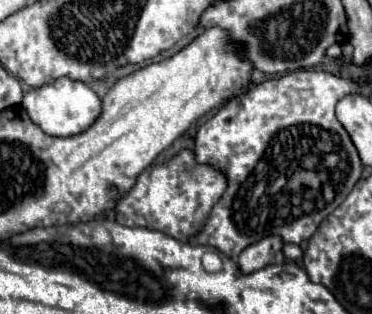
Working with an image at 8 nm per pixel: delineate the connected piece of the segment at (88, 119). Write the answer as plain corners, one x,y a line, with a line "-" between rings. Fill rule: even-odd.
67,77
55,79
49,85
27,91
21,105
25,107
25,111
29,111
31,121
39,125
47,135
53,135
53,137
79,135
87,131
101,115
101,99
95,95
95,91
91,91
81,81
73,81

